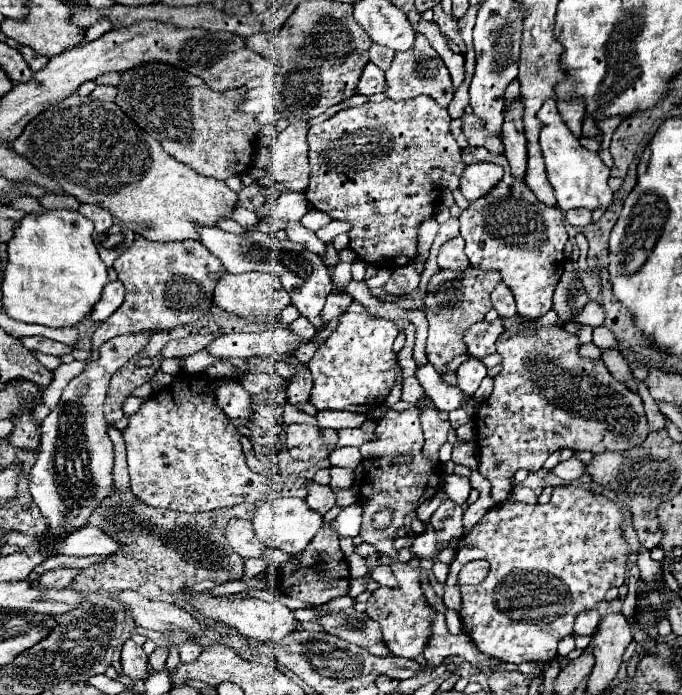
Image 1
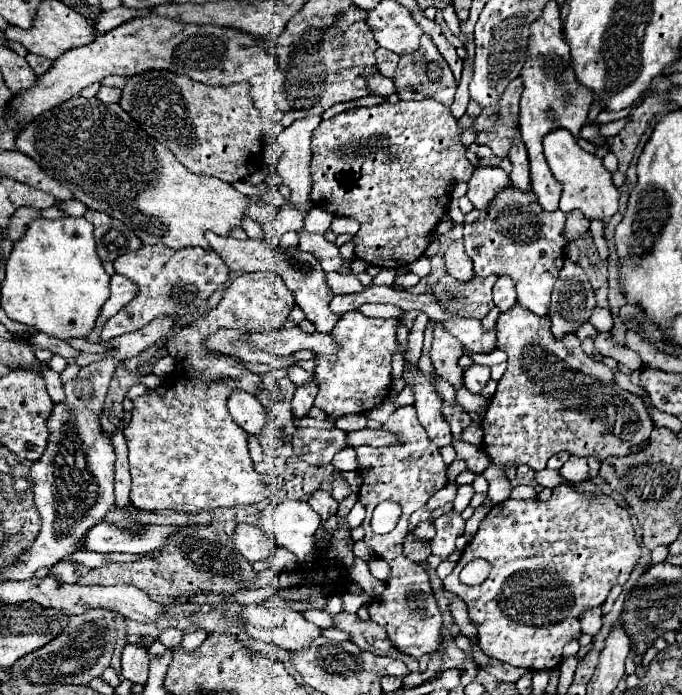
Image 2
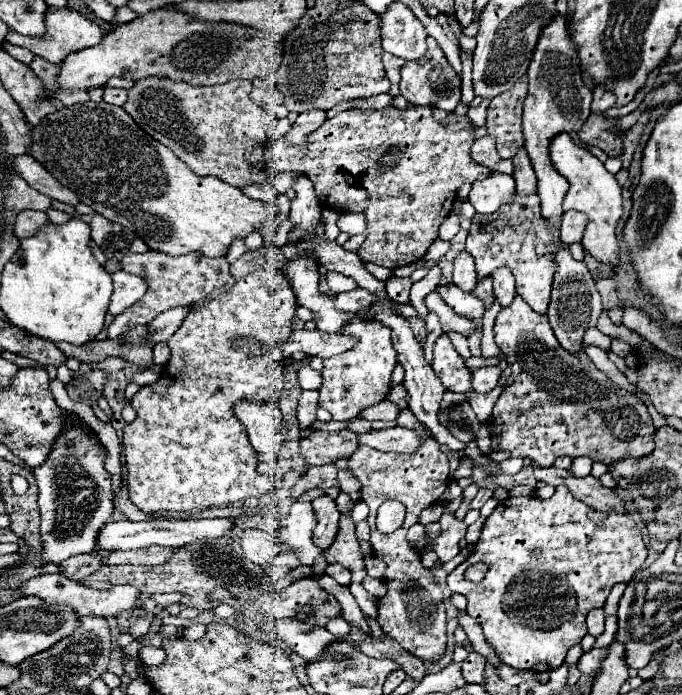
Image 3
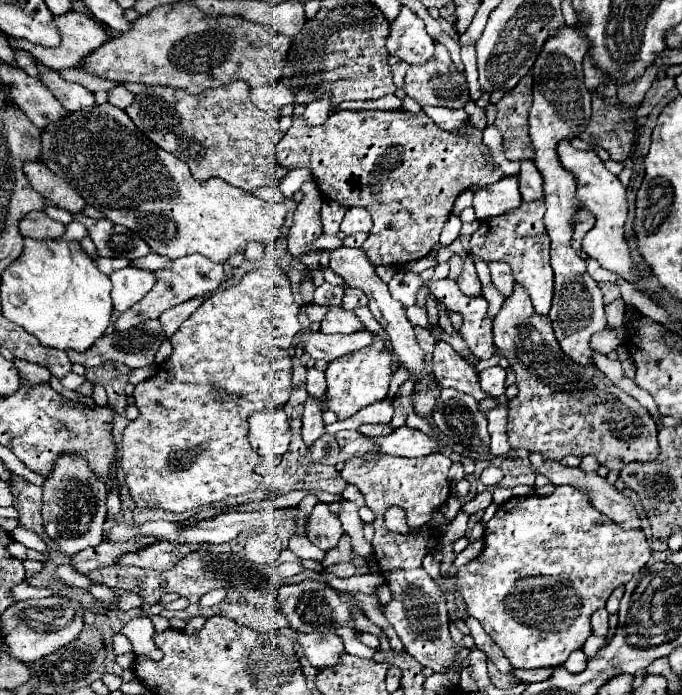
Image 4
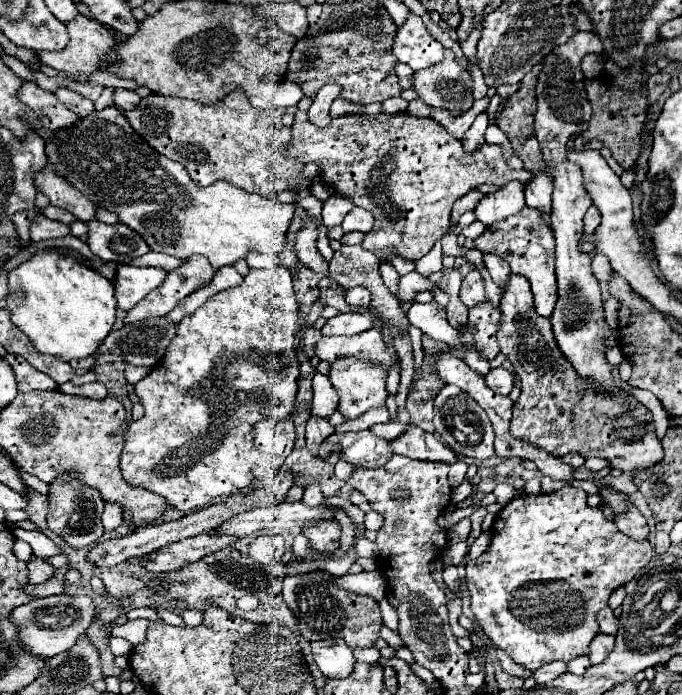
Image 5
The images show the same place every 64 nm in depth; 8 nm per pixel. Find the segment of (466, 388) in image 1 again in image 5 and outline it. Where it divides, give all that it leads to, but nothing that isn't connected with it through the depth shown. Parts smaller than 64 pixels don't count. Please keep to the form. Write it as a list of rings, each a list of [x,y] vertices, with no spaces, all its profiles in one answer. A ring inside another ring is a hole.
[[[492,368],[490,374],[486,376],[486,384],[488,384],[496,394],[510,396],[512,386],[514,386],[514,376],[512,376],[508,370],[504,370],[504,368]]]

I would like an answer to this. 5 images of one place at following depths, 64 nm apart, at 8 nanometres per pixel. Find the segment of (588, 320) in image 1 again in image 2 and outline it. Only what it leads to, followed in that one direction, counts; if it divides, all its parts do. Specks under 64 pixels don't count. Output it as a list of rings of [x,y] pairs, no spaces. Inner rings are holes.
[[[596,308],[596,312],[592,314],[590,324],[594,324],[598,332],[612,332],[612,326],[614,326],[614,324],[612,324],[612,314],[610,314],[610,310],[606,310],[606,308]]]

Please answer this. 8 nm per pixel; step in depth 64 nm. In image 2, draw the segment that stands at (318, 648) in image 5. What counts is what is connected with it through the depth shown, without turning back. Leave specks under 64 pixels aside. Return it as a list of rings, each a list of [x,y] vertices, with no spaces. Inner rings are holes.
[[[250,604],[250,606],[244,606],[242,608],[240,618],[242,618],[244,630],[252,638],[264,640],[268,644],[282,646],[286,650],[308,650],[312,646],[312,642],[322,636],[322,628],[318,628],[316,624],[304,620],[298,612],[286,610],[286,608],[266,608],[262,604]]]

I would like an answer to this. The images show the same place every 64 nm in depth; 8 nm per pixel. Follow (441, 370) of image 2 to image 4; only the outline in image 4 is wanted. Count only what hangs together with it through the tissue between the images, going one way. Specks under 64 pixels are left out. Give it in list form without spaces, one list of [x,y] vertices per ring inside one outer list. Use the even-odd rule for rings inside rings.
[[[436,342],[434,350],[434,376],[442,388],[456,388],[476,398],[476,402],[486,400],[486,394],[480,388],[480,378],[474,366],[470,366],[448,342]]]

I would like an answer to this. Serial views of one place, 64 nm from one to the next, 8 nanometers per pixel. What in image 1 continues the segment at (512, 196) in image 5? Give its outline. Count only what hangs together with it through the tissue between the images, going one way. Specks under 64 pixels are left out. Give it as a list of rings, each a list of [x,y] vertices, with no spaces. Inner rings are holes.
[[[470,164],[460,178],[460,190],[468,200],[486,196],[504,176],[504,170],[496,164]]]

